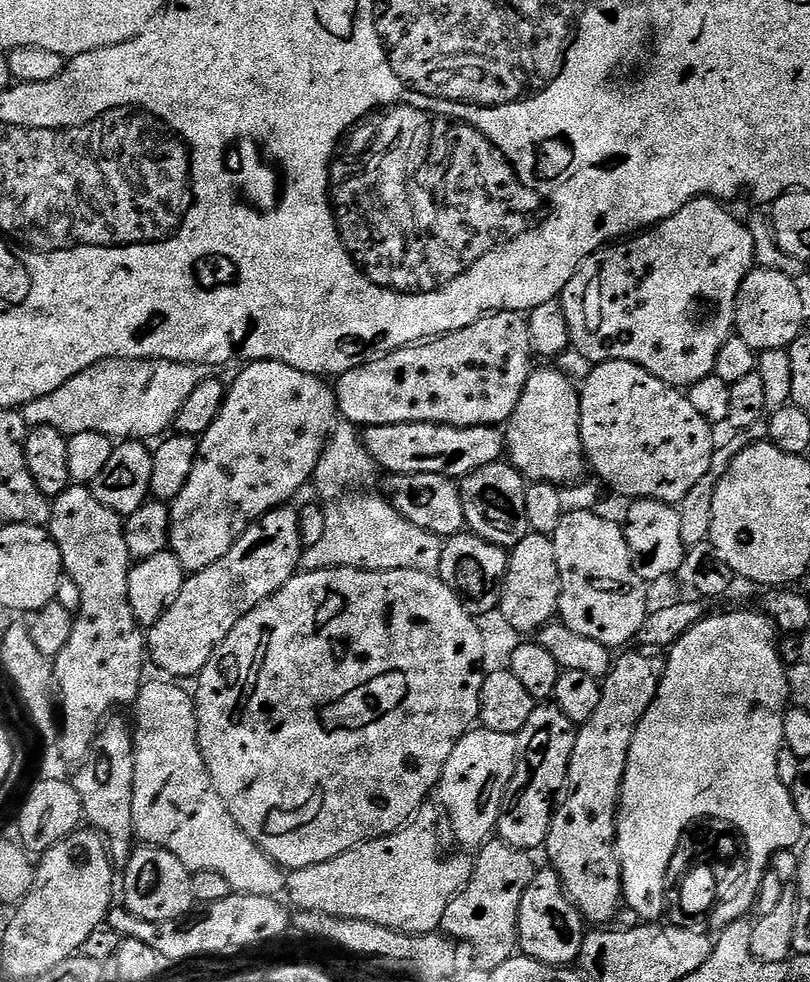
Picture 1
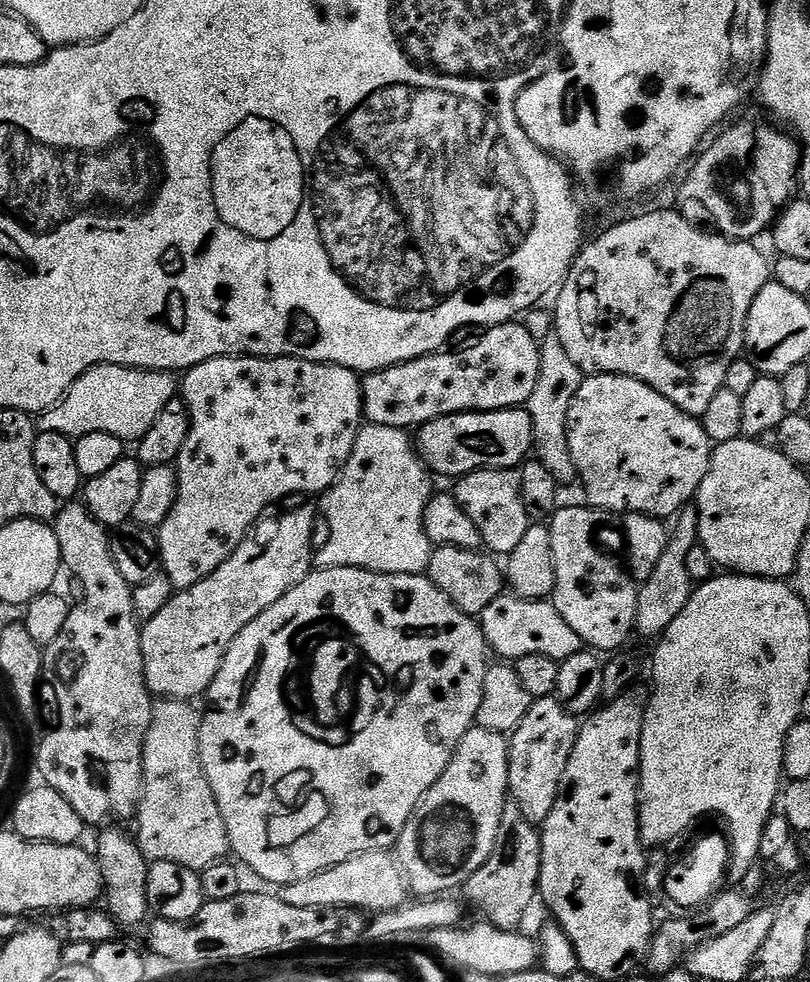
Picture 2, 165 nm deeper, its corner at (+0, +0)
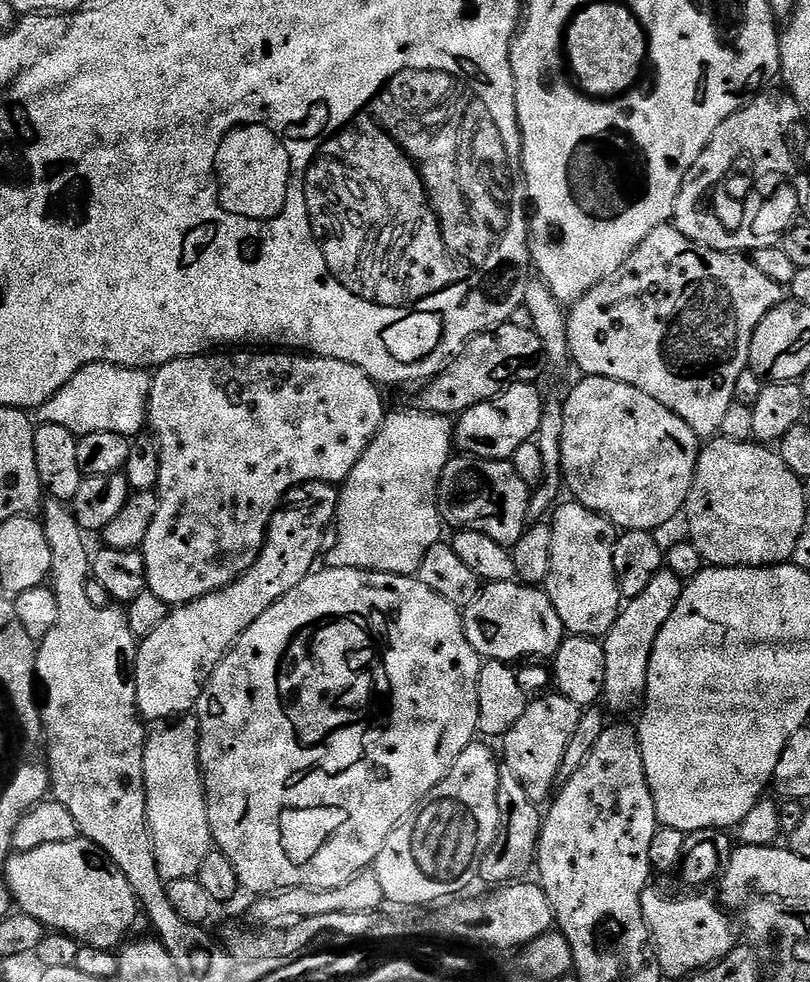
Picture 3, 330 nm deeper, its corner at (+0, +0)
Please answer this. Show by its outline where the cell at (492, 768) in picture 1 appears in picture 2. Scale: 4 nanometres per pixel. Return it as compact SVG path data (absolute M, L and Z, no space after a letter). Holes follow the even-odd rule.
M473 726L469 732L462 738L462 742L458 742L456 753L452 755L452 760L446 766L446 770L442 774L442 778L438 778L438 782L434 782L434 786L430 786L430 790L426 790L426 794L418 802L418 806L414 810L412 817L406 822L406 826L402 830L402 834L397 838L394 845L394 859L400 865L400 871L404 874L407 887L416 891L415 895L420 898L436 898L441 894L452 894L455 890L463 889L464 884L470 878L470 874L474 874L474 870L478 870L478 866L482 866L490 858L490 854L496 845L498 838L498 826L502 822L502 810L506 801L509 799L508 790L508 750L510 740L505 733L495 732L494 730L486 730L479 726Z

